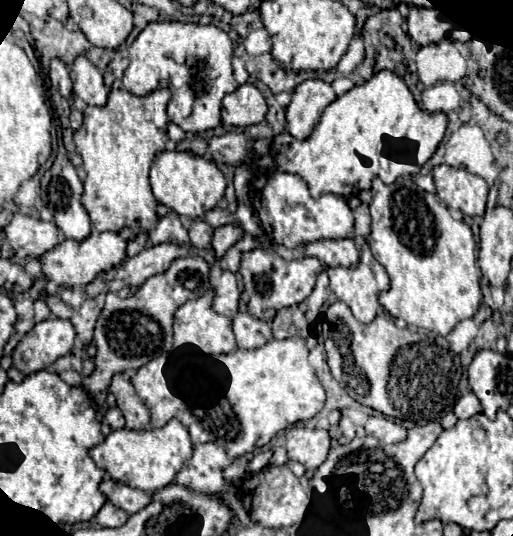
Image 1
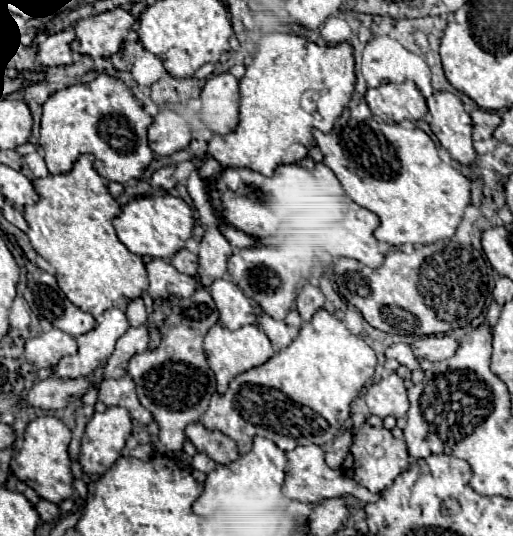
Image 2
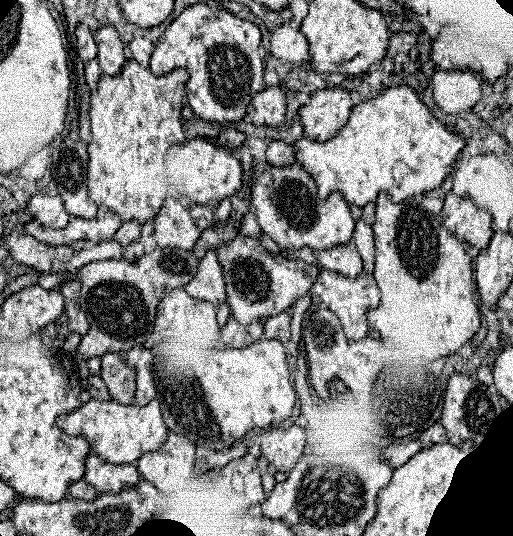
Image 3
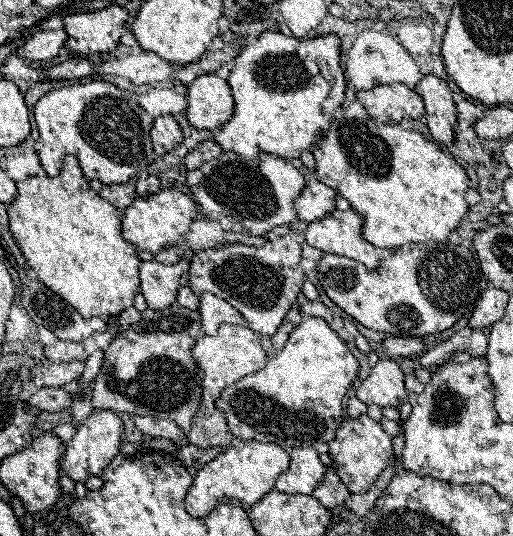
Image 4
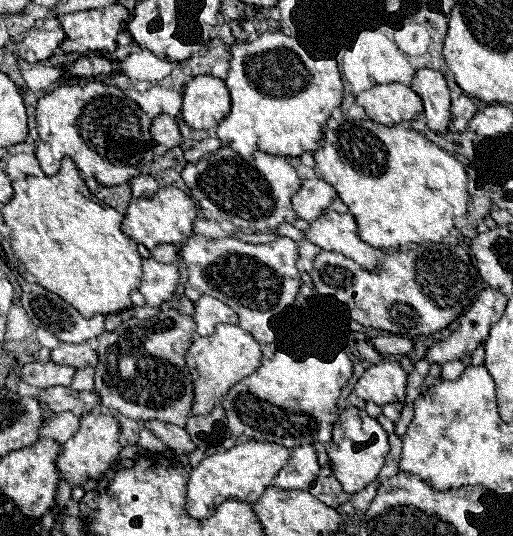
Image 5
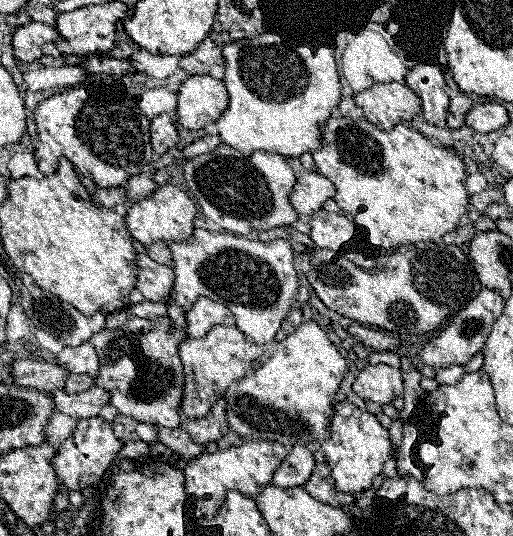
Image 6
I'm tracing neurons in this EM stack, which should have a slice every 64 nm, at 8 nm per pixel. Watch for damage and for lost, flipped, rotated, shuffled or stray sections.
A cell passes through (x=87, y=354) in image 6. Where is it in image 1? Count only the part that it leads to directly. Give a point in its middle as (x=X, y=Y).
(x=29, y=238)

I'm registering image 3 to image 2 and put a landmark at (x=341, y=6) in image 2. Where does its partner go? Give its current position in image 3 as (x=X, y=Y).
(x=483, y=111)

